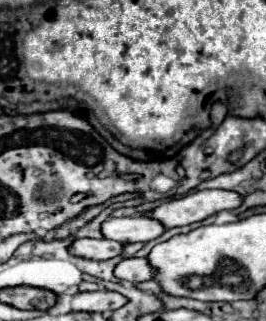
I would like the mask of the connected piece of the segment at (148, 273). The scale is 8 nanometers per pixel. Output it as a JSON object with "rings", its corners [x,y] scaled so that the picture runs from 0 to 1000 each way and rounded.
{"rings":[[[462,807],[440,832],[432,832],[432,863],[455,875],[492,875],[492,882],[523,882],[523,875],[560,875],[590,857],[590,838],[553,813],[553,807]]]}

